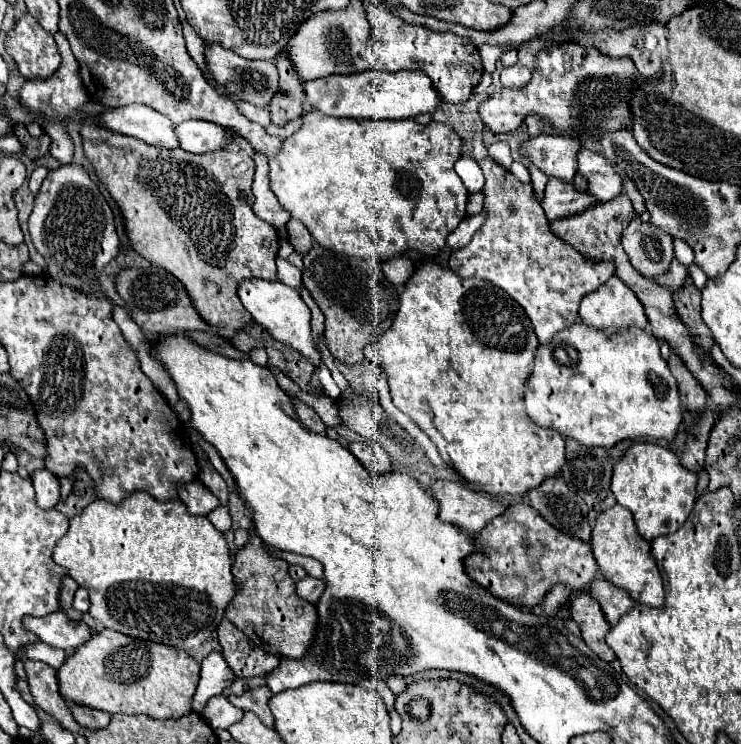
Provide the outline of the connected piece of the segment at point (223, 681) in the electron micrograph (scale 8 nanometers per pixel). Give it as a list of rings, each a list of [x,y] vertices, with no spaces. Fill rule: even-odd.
[[[211,652],[201,664],[201,680],[193,694],[191,708],[201,714],[207,700],[211,696],[221,694],[231,684],[231,680],[233,680],[233,672],[229,670],[225,658],[219,652]]]

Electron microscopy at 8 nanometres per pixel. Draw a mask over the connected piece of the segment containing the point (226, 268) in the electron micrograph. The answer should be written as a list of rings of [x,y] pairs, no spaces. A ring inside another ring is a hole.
[[[91,118],[83,122],[81,138],[85,158],[95,168],[99,182],[109,190],[111,198],[115,200],[123,216],[125,232],[133,250],[143,258],[147,258],[149,262],[171,272],[185,286],[189,298],[193,298],[193,304],[197,306],[197,312],[205,318],[211,330],[223,340],[233,342],[233,336],[253,322],[251,314],[245,312],[237,296],[237,286],[247,278],[277,280],[275,268],[275,258],[279,250],[277,230],[269,222],[255,216],[251,208],[253,206],[251,184],[255,174],[255,162],[253,148],[249,146],[249,142],[245,142],[241,134],[235,134],[233,140],[221,150],[191,154],[179,148],[177,150],[155,148],[145,142],[139,142],[137,138],[113,134],[105,128],[95,126]],[[239,192],[247,196],[247,202],[239,200]]]

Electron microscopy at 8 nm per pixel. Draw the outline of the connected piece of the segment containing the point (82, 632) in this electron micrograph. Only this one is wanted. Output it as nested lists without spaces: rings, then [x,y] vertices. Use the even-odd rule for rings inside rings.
[[[59,610],[53,614],[47,614],[43,618],[25,618],[25,626],[35,632],[41,642],[67,650],[67,648],[79,648],[85,644],[91,636],[91,628],[81,620],[69,620],[69,616]]]

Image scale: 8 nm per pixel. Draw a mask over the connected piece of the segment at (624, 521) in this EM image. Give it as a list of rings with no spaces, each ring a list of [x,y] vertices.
[[[615,504],[613,508],[607,508],[605,512],[597,516],[597,524],[591,532],[591,548],[593,548],[601,574],[611,584],[625,586],[625,590],[629,590],[635,602],[655,606],[655,608],[665,604],[665,590],[663,590],[657,564],[651,556],[651,546],[647,540],[639,536],[637,526],[633,522],[633,514],[627,508]]]

